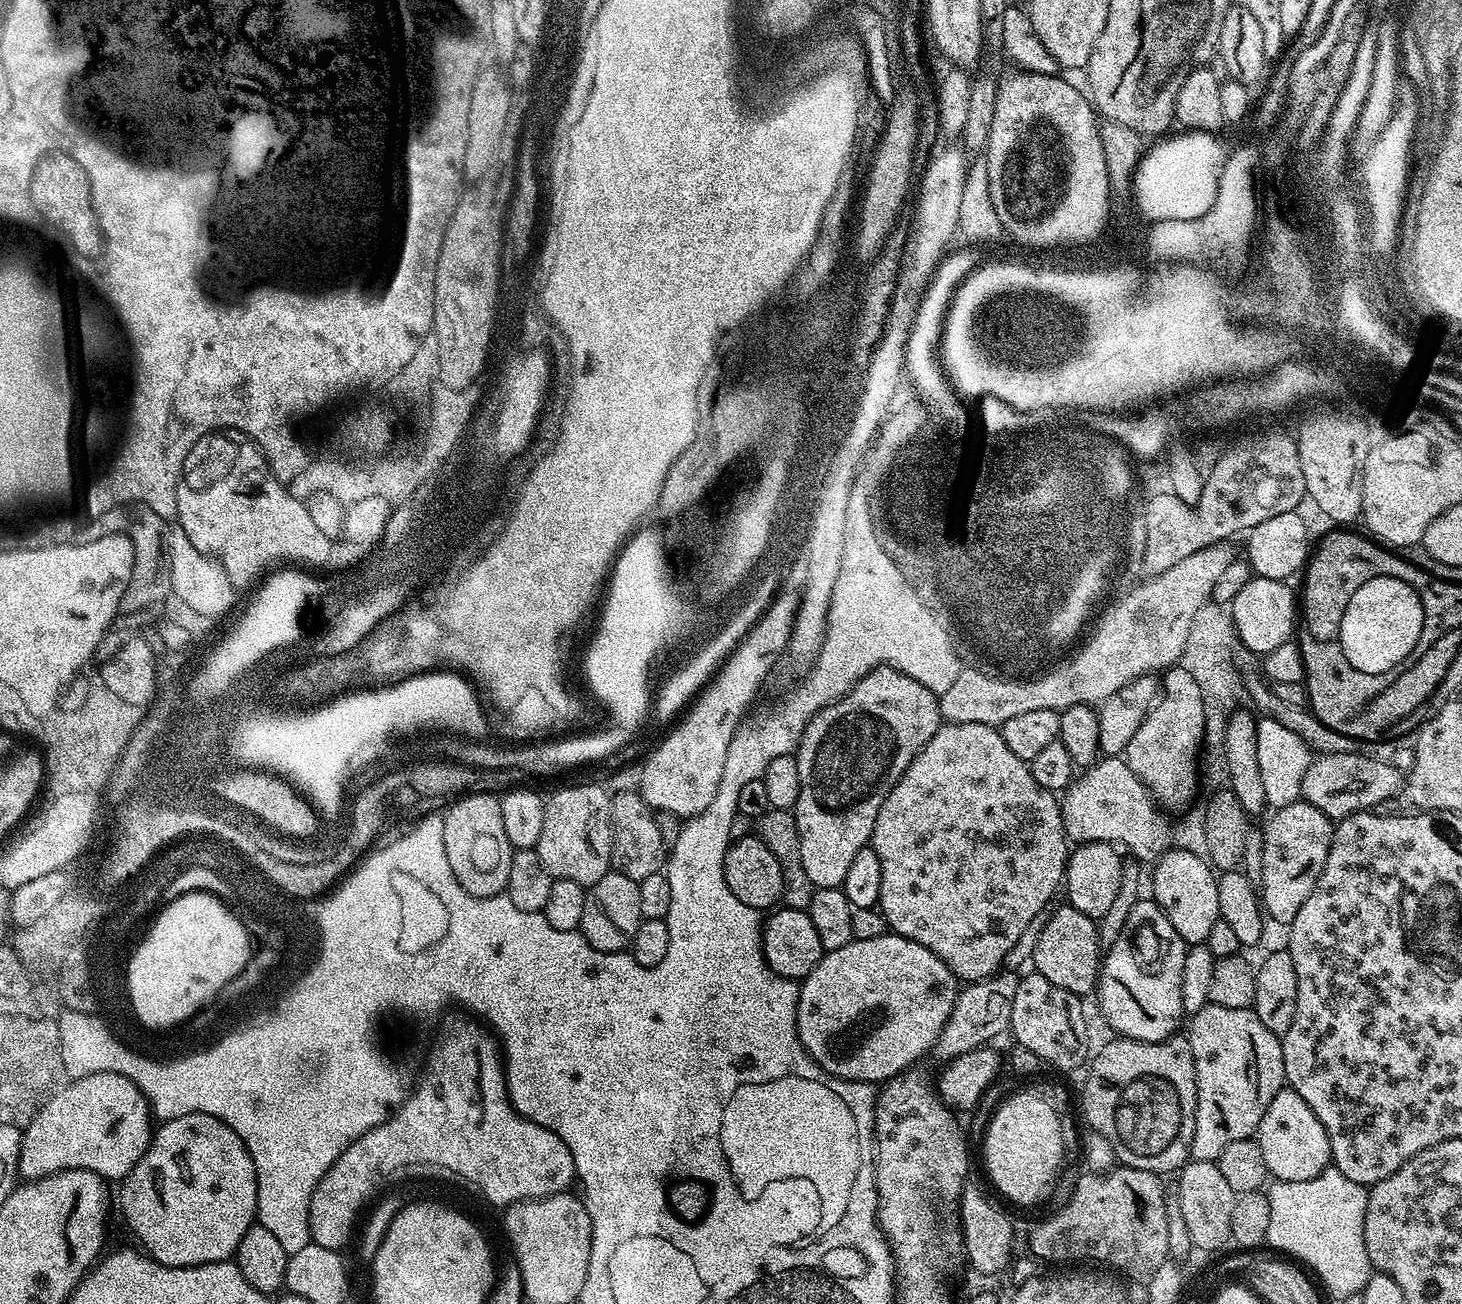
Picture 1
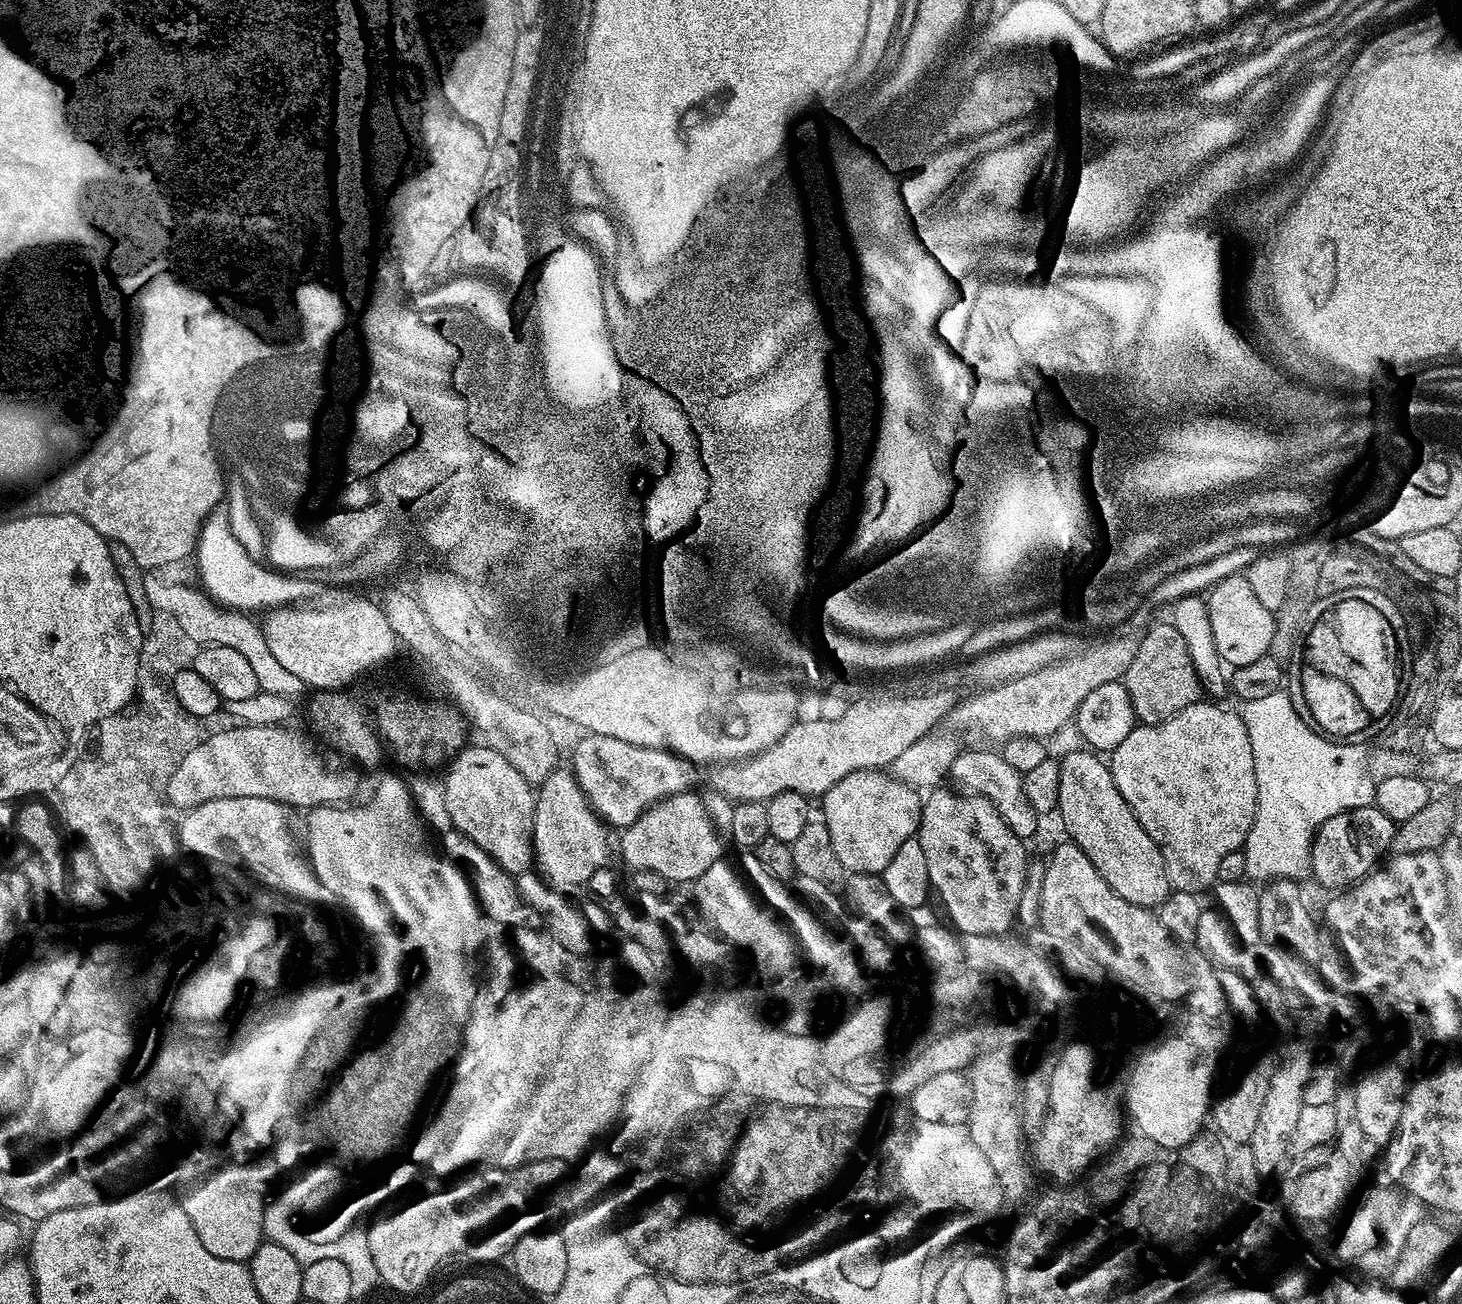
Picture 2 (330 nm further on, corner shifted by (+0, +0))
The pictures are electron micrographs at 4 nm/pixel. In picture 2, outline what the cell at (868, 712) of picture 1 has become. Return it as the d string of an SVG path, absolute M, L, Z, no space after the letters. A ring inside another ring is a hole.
M866 768L847 774L829 788L822 802L822 819L830 830L834 854L848 874L882 874L902 842L913 839L920 827L921 793L884 770Z

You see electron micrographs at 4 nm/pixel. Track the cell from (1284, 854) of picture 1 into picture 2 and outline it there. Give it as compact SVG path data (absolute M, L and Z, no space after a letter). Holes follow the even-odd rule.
M1369 806L1330 818L1316 831L1310 850L1310 876L1324 888L1343 890L1364 879L1391 849L1397 823L1379 808Z

